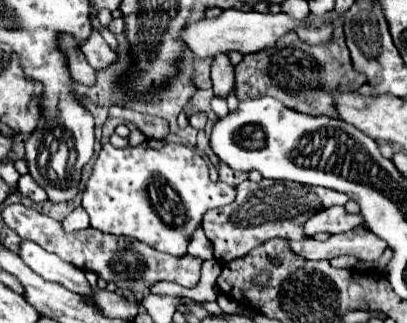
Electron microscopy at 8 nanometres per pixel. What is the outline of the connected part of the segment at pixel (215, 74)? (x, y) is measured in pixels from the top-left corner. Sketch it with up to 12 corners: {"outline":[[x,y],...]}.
{"outline":[[228,56],[212,58],[214,94],[226,98],[234,86]]}

